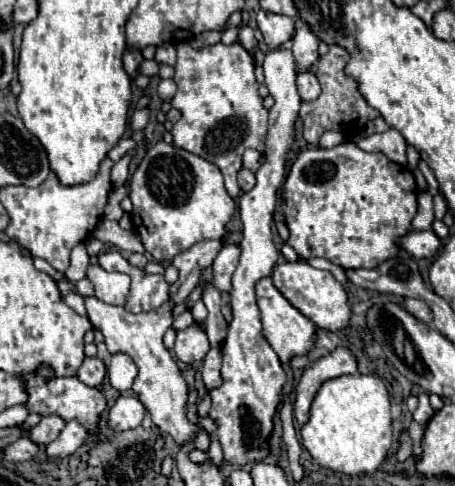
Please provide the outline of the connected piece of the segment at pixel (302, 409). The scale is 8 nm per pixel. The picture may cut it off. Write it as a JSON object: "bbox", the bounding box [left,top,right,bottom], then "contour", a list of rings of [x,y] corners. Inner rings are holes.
{"bbox":[295,347,357,427],"contour":[[[337,347],[333,353],[329,353],[327,357],[317,359],[311,367],[307,367],[303,371],[303,377],[297,385],[297,399],[295,399],[295,419],[297,423],[303,427],[303,423],[307,423],[309,419],[309,409],[313,403],[313,397],[317,395],[319,387],[335,377],[341,375],[349,375],[357,371],[357,363],[351,351]]]}

